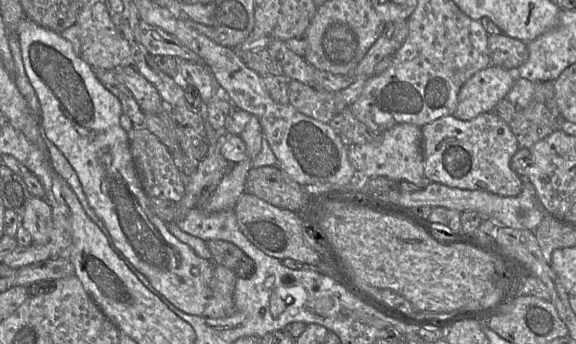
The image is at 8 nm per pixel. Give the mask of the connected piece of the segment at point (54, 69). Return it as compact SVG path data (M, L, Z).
M25 17L16 34L26 75L39 100L44 135L75 170L89 205L105 225L114 246L179 310L211 318L233 315L236 312L233 300L236 273L199 257L191 247L172 235L167 223L155 214L137 173L127 132L120 126L122 107L119 99L100 83L94 69L74 52L72 43L59 33Z

